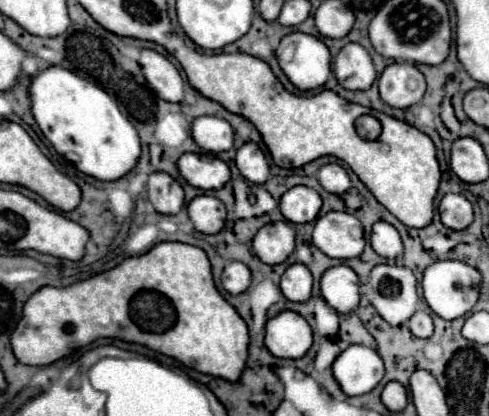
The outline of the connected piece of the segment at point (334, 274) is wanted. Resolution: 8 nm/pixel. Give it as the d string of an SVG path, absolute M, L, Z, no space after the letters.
M340 264L332 266L322 274L320 290L324 300L340 314L350 314L360 304L360 282L352 268Z

